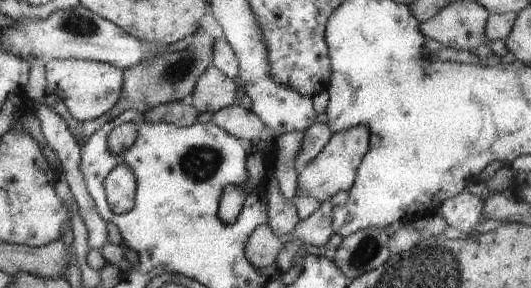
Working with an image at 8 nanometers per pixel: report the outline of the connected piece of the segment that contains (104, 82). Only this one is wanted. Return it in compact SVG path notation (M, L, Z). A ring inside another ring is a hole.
M52 59L44 66L47 92L60 97L71 113L71 117L81 123L105 115L119 101L119 93L123 89L123 72L115 66L78 59Z

